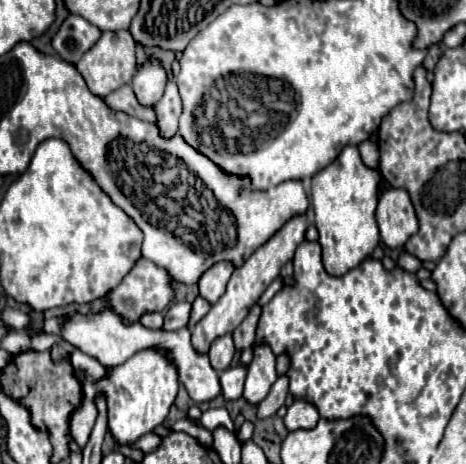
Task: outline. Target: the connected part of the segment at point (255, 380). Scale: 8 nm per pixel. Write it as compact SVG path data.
M265 344L255 346L253 348L253 362L249 366L247 380L245 380L243 398L249 404L257 406L267 396L267 392L275 380L277 380L277 372L275 372L273 352L269 352L269 348L265 348Z

